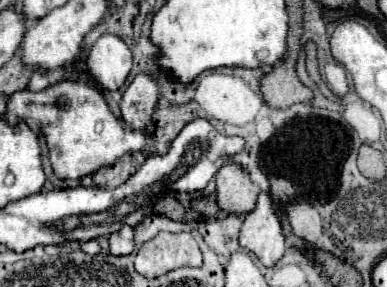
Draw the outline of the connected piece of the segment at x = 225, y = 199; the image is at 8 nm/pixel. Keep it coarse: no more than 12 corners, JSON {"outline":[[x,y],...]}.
{"outline":[[234,162],[216,174],[218,206],[248,214],[260,186]]}

